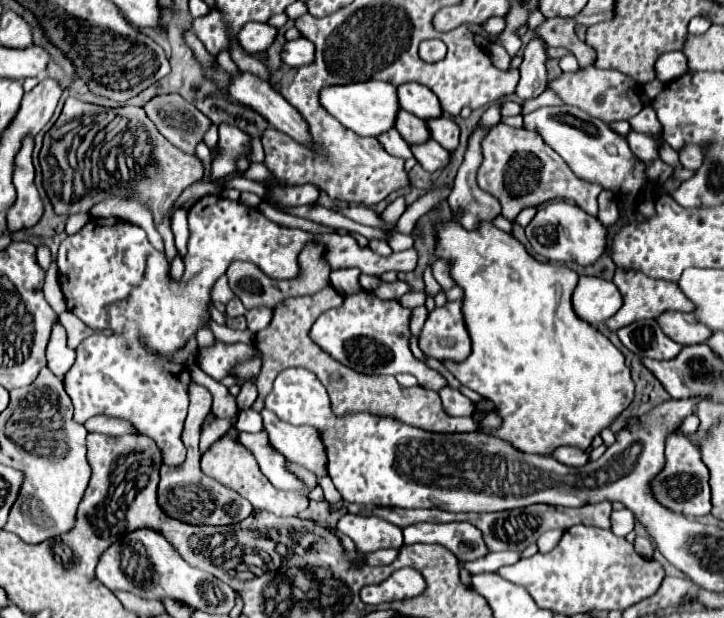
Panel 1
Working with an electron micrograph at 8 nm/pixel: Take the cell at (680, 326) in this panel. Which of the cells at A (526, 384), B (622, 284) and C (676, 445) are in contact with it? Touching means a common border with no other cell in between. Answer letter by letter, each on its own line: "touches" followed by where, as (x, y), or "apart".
A: apart
B: touches (675, 310)
C: apart

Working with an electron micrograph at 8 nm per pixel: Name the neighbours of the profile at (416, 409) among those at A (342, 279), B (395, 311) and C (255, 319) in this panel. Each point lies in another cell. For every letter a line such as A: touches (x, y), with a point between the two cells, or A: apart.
A: touches (336, 290)
B: touches (335, 358)
C: touches (268, 323)

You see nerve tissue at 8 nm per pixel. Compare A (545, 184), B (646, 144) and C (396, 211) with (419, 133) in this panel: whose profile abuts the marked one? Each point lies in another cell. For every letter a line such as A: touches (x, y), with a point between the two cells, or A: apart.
A: apart
B: apart
C: apart

